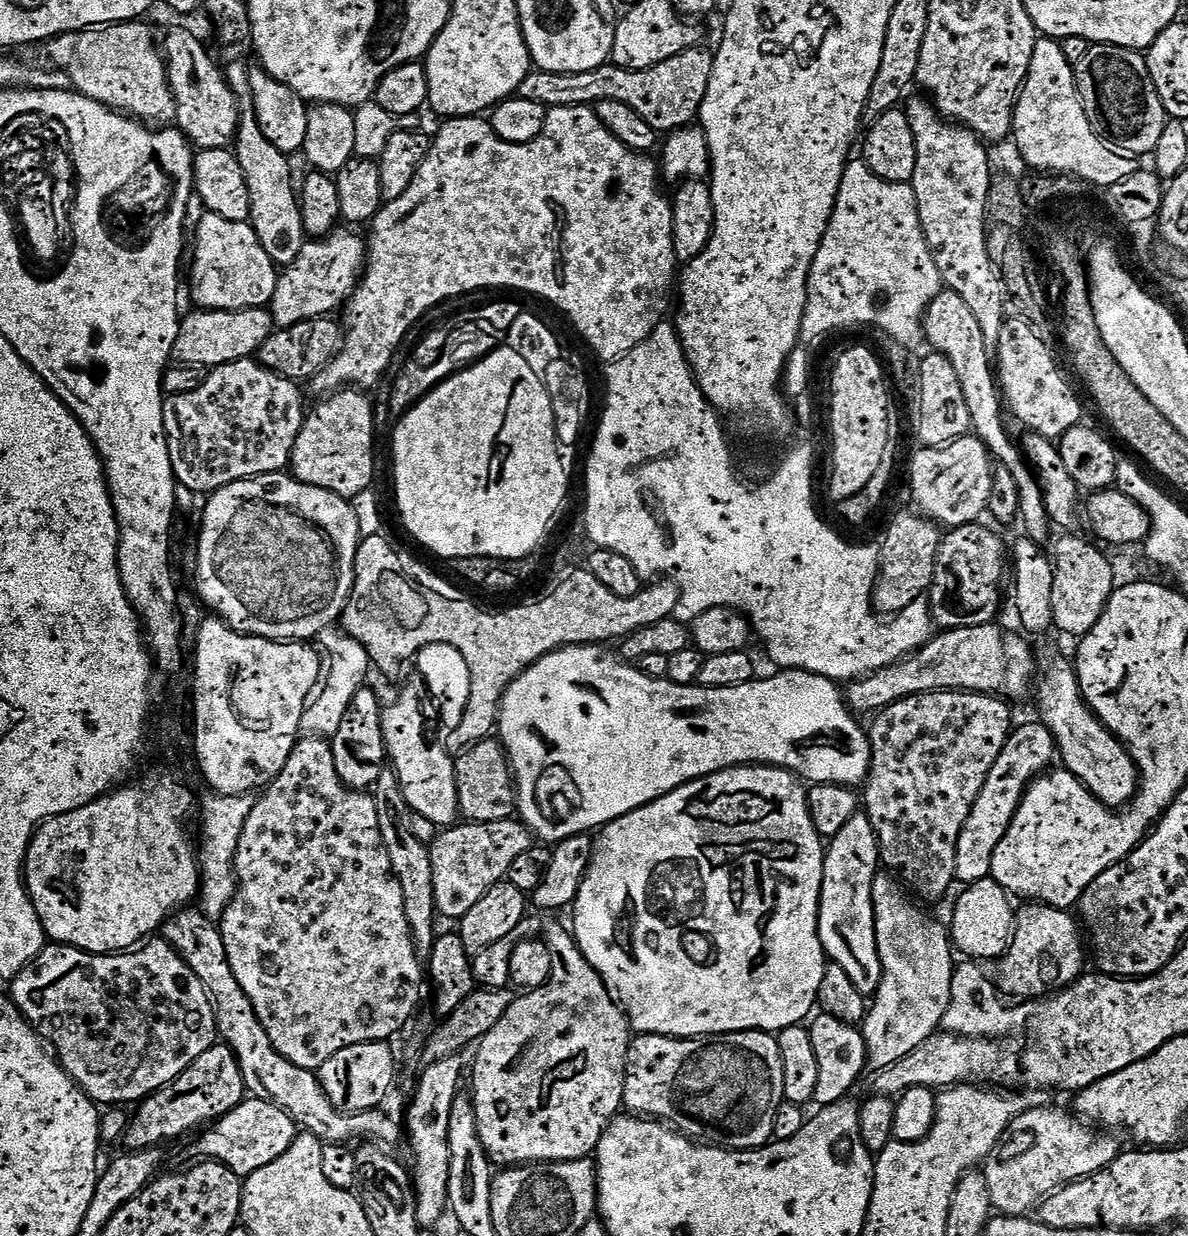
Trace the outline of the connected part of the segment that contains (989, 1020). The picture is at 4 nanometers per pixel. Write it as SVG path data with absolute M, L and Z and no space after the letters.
M976 962L957 963L952 973L950 986L950 1006L946 1006L943 1031L952 1032L956 1036L987 1036L989 1038L1008 1038L1011 1032L1016 1032L1028 1016L1020 1008L1011 1008L1002 999L1001 993L995 987L988 988L988 976L981 965Z

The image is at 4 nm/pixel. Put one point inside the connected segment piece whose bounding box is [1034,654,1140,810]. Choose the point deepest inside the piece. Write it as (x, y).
(1090, 752)

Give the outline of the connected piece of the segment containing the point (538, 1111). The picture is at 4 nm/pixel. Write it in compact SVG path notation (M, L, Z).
M551 919L544 925L542 939L554 957L548 982L517 995L510 1010L502 1014L498 1026L486 1033L475 1049L476 1065L470 1068L470 1095L478 1118L482 1146L496 1166L591 1157L624 1102L630 1043L628 1017L604 985L604 979L582 954L575 935L565 925L564 928Z

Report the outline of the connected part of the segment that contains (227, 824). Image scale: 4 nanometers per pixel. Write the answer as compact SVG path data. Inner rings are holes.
M208 794L204 800L204 837L198 840L198 859L200 861L200 891L198 908L204 917L218 922L223 916L226 906L232 900L238 887L236 883L236 867L234 857L238 838L242 834L242 826L250 814L254 800L247 796L218 796Z

